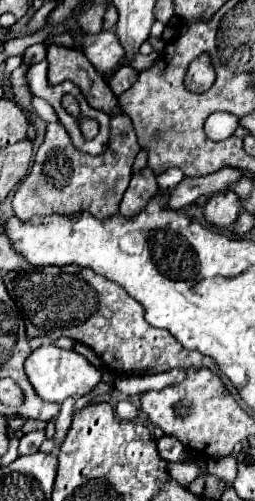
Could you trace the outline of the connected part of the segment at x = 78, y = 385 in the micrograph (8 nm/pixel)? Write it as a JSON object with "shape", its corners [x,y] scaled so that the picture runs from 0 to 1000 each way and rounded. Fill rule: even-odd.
{"shape":[[[208,687],[161,691],[98,723],[98,743],[114,762],[129,766],[137,782],[184,798],[184,802],[224,802],[239,806],[263,794],[318,794],[341,790],[373,778],[373,770],[396,762],[396,739],[365,727],[349,727],[318,707],[286,699],[239,699]]]}

